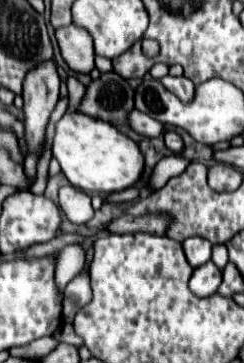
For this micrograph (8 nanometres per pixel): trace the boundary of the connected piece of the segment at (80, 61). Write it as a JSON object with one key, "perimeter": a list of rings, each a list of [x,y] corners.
{"perimeter":[[[71,24],[69,28],[57,30],[57,42],[61,48],[61,56],[67,62],[67,66],[77,74],[89,74],[95,68],[95,52],[93,52],[93,40],[87,32]]]}

